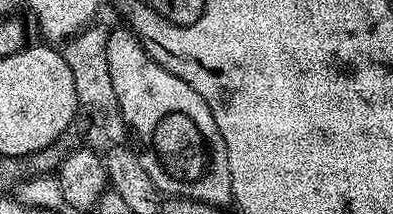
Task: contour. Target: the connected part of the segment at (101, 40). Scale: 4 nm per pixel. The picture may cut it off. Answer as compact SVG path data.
M100 22L88 26L74 38L69 39L63 47L65 63L72 73L73 84L76 86L76 94L79 103L90 110L95 117L95 124L102 129L99 132L95 147L107 150L113 146L125 145L128 140L126 122L119 112L118 101L114 98L114 89L111 77L108 76L108 62L105 49L105 40L110 35L111 27Z

